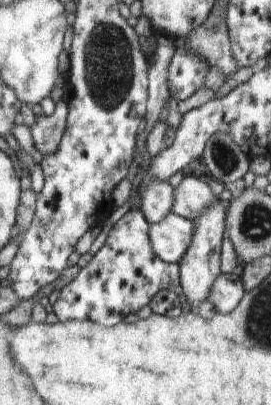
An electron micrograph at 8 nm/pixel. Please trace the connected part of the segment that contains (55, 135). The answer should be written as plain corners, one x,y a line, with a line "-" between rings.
61,100
56,103
55,111
51,115
36,117
37,121
29,129
33,137
33,152
39,151
45,156
57,151
66,129
68,113
68,103

